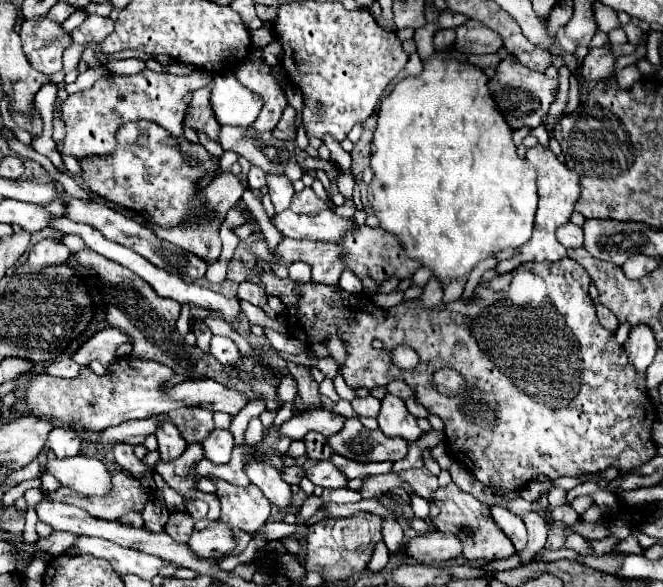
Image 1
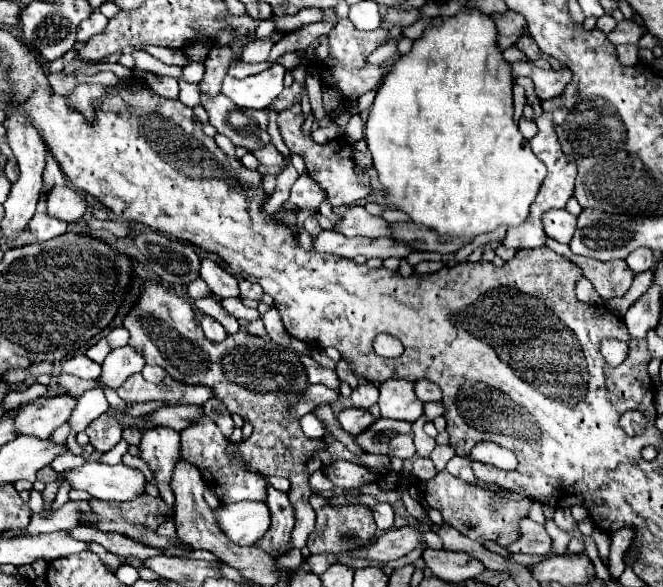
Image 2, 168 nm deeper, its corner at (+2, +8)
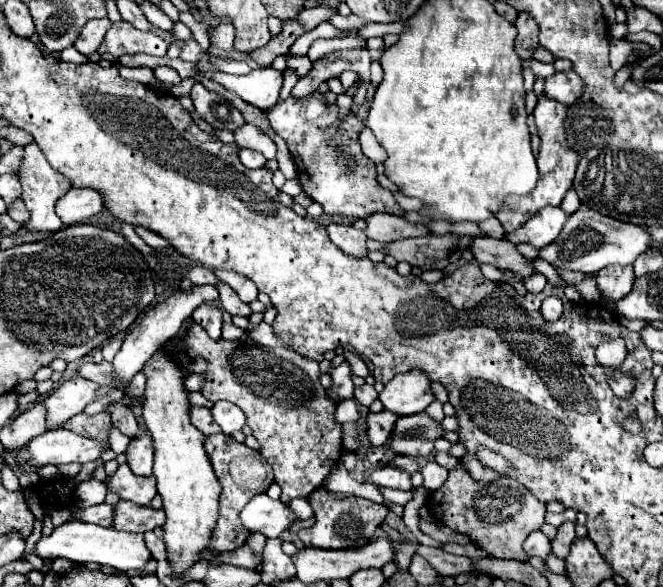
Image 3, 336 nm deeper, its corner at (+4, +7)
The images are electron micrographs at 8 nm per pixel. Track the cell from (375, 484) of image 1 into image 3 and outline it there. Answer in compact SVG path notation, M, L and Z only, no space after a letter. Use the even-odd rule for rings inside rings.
M463 465L449 471L445 485L429 495L429 505L439 523L469 535L475 545L497 559L529 561L523 551L523 541L531 531L541 529L545 523L545 503L537 501L521 483L505 475L495 481L473 481Z

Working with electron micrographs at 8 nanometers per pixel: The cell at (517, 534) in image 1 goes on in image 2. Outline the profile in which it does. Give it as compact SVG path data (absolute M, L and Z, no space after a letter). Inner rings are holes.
M531 518L519 520L519 540L509 544L509 552L523 552L523 554L549 554L551 538L545 532L543 524L533 522Z

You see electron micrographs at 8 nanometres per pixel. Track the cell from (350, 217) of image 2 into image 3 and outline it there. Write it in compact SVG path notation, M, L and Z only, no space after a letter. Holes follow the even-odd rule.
M373 213L371 217L367 217L365 233L367 233L367 237L371 237L375 241L391 243L391 241L407 239L407 237L429 235L431 231L425 225L409 223L403 217L395 217L395 215L389 215L389 213Z

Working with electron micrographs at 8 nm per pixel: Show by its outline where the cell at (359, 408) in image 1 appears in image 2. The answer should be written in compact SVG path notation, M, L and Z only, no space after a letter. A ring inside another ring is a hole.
M367 382L359 384L351 394L353 406L357 406L357 408L371 408L373 404L377 404L377 398L379 398L379 390Z

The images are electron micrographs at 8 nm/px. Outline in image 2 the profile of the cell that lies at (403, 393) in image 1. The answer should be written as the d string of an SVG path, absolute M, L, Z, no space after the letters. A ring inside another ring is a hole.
M419 380L419 382L415 382L415 396L423 402L429 402L429 400L437 402L437 400L441 400L441 390L435 384L431 384L429 380Z

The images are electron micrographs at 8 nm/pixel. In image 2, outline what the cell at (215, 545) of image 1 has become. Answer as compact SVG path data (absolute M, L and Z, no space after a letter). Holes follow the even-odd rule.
M235 502L219 506L213 510L213 516L223 534L239 546L255 544L271 524L265 502Z

